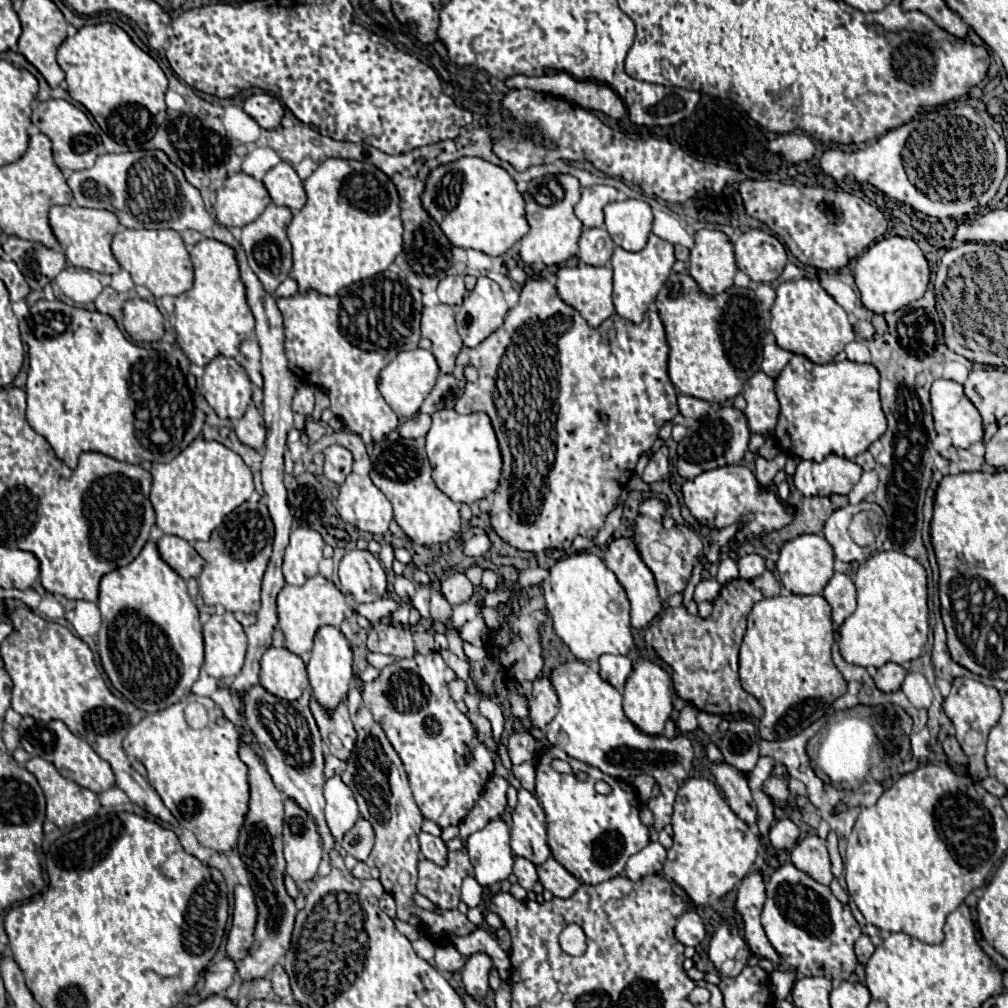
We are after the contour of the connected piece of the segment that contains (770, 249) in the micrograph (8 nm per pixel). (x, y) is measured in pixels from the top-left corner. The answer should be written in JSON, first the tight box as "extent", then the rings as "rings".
{"extent":[733,230,787,282],"rings":[[[749,230],[741,234],[733,248],[737,268],[745,272],[753,282],[775,282],[787,264],[783,244],[763,230]]]}

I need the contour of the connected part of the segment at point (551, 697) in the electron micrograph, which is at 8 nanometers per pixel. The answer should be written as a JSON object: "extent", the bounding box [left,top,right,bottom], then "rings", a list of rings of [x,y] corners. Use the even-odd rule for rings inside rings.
{"extent":[529,676,557,730],"rings":[[[543,676],[533,682],[533,694],[529,702],[529,720],[531,728],[545,730],[547,724],[555,718],[557,704],[555,704],[555,692],[551,688],[551,682]]]}

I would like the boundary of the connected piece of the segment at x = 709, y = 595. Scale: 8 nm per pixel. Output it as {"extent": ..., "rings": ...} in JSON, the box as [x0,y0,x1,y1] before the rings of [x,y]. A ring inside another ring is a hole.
{"extent":[693,580,721,604],"rings":[[[701,580],[701,582],[697,584],[697,588],[695,588],[693,600],[695,600],[697,604],[703,602],[703,600],[713,602],[715,596],[719,596],[719,590],[721,590],[721,584],[719,584],[717,580]]]}

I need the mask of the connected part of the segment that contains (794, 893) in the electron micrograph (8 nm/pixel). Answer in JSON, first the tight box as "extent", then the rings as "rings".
{"extent":[761,864,861,980],"rings":[[[793,864],[777,868],[765,886],[767,902],[761,912],[761,922],[769,942],[785,962],[805,976],[847,980],[857,966],[853,946],[861,936],[861,928],[849,906],[843,906],[827,886],[815,882]]]}

